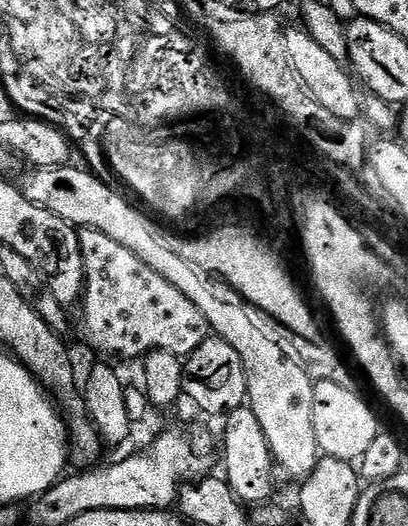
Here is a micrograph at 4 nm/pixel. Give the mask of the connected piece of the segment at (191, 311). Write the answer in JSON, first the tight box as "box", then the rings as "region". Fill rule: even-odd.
{"box":[79,228,210,360],"region":[[[90,228],[80,229],[79,232],[81,242],[81,258],[83,260],[83,270],[85,271],[85,290],[79,301],[79,309],[81,308],[81,332],[85,335],[85,340],[97,352],[106,352],[109,356],[126,356],[127,359],[133,360],[143,358],[148,352],[170,352],[182,358],[192,354],[198,346],[210,336],[209,323],[198,312],[189,298],[183,298],[183,294],[179,290],[175,290],[175,286],[171,286],[165,278],[155,274],[155,270],[151,270],[151,266],[147,266],[141,258],[135,258],[135,254],[131,254],[131,250],[127,250],[127,246],[119,246],[119,242],[115,242],[115,238],[107,238],[107,234],[103,234],[99,230],[91,230]]]}

